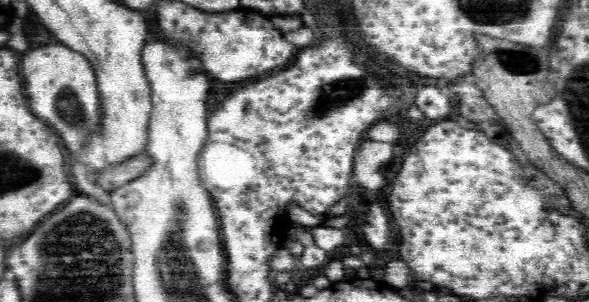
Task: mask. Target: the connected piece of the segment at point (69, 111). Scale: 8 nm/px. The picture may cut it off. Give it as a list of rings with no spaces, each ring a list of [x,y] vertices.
[[[49,42],[22,53],[20,69],[24,74],[24,86],[28,88],[28,102],[36,118],[44,120],[59,134],[63,150],[76,153],[80,140],[100,125],[100,98],[97,92],[96,74],[88,58],[60,42]]]

